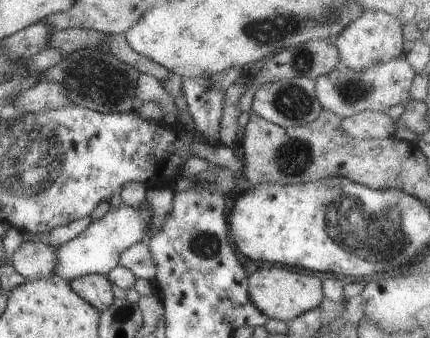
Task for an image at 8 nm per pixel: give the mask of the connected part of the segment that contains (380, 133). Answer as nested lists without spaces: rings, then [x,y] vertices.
[[[364,110],[340,120],[338,130],[353,139],[385,139],[393,136],[393,123],[400,123],[391,119],[383,111]]]

